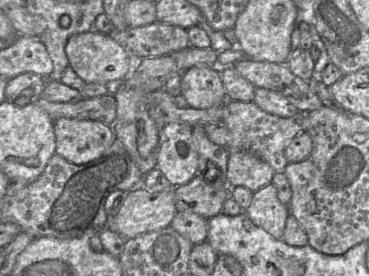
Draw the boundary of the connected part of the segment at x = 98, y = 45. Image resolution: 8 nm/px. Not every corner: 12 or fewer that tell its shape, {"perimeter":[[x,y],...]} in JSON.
{"perimeter":[[108,34],[69,37],[69,66],[85,83],[113,86],[135,60]]}

